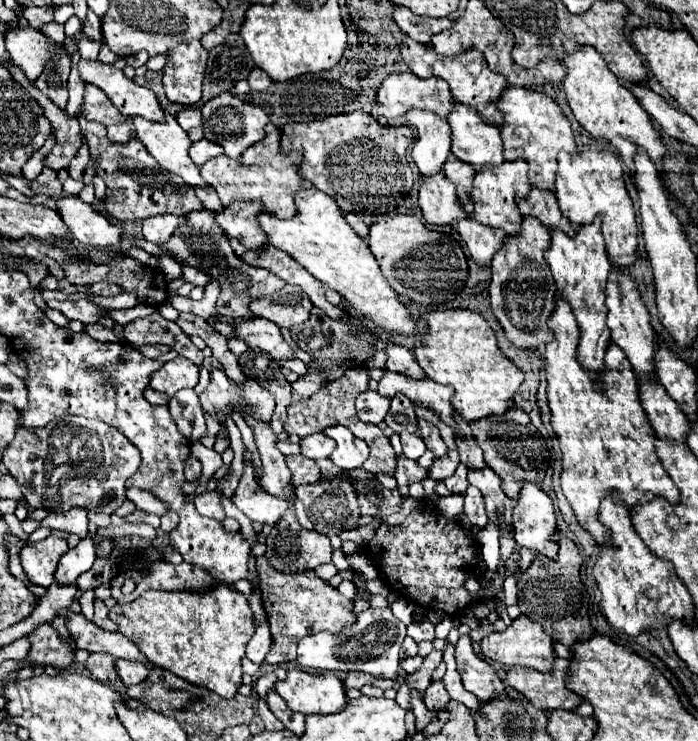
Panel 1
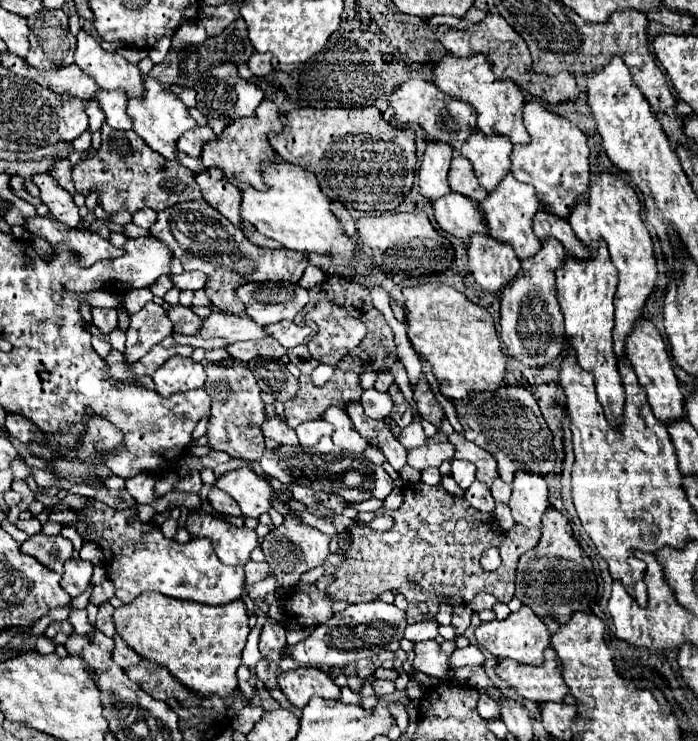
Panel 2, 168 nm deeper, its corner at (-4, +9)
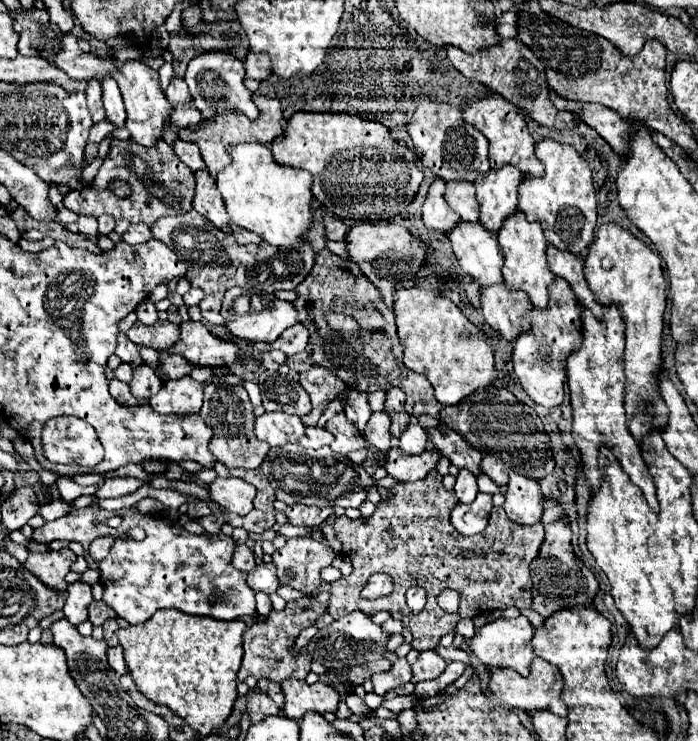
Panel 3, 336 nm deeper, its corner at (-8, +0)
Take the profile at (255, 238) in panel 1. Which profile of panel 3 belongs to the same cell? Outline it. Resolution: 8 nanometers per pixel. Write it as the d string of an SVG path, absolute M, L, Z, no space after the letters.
M202 169L196 171L196 195L194 195L194 209L204 215L208 221L212 221L218 229L230 231L230 219L226 213L226 203L220 197L220 191L216 189L216 183L212 175Z

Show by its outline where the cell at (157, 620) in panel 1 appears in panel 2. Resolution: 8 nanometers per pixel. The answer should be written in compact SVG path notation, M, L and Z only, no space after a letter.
M142 592L130 604L116 608L112 620L114 620L116 632L124 638L124 642L138 656L158 664L160 668L166 668L188 690L192 690L204 698L208 698L212 694L226 698L238 688L236 670L240 666L240 654L246 646L246 636L250 632L244 600L236 600L236 602L230 602L226 606L204 606L198 602L166 598L166 596L156 594L156 592Z

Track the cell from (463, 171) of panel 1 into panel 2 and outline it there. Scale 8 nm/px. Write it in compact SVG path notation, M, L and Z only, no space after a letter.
M454 154L454 158L452 158L450 172L448 172L448 182L450 182L452 192L468 196L476 202L482 202L486 198L484 188L480 188L478 182L476 182L476 174L472 170L470 160L466 160L462 154Z

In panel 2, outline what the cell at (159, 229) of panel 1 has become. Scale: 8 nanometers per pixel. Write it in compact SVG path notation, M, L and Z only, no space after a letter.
M144 208L144 210L140 210L140 212L136 212L134 214L134 218L132 218L132 222L136 224L136 226L140 226L140 228L146 228L146 230L150 230L152 228L152 224L156 222L156 212L154 210L150 210L150 208Z

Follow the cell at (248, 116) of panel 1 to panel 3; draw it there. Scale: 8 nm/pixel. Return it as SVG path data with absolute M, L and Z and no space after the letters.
M216 51L208 53L208 55L200 55L194 61L190 61L184 81L188 83L190 95L194 97L194 105L202 113L204 119L216 117L226 107L234 107L238 113L244 113L252 121L258 117L258 107L252 99L254 95L252 95L252 91L248 91L244 87L244 73L246 71L244 71L242 61L228 57L224 53L216 53Z

